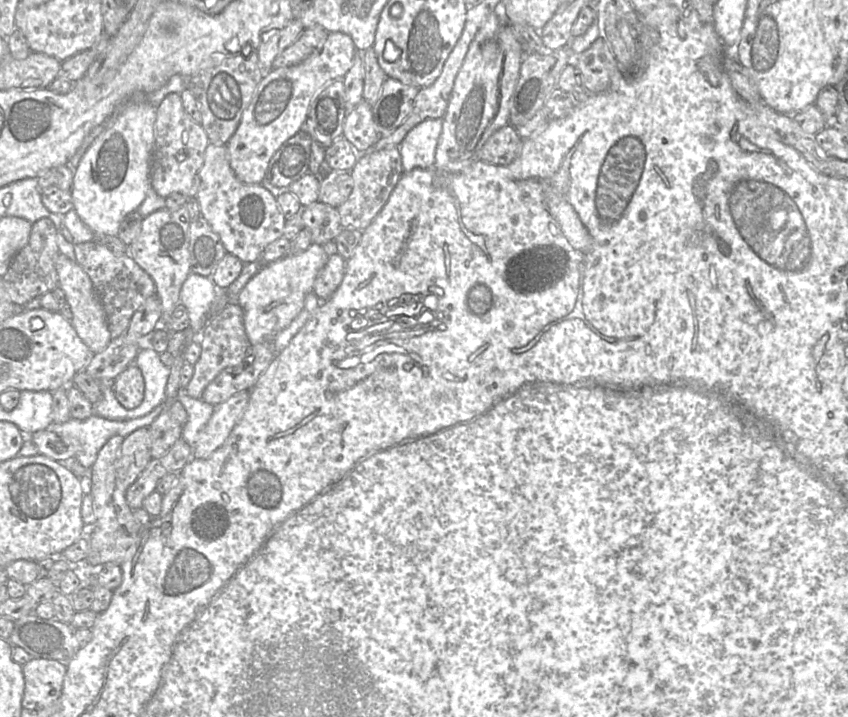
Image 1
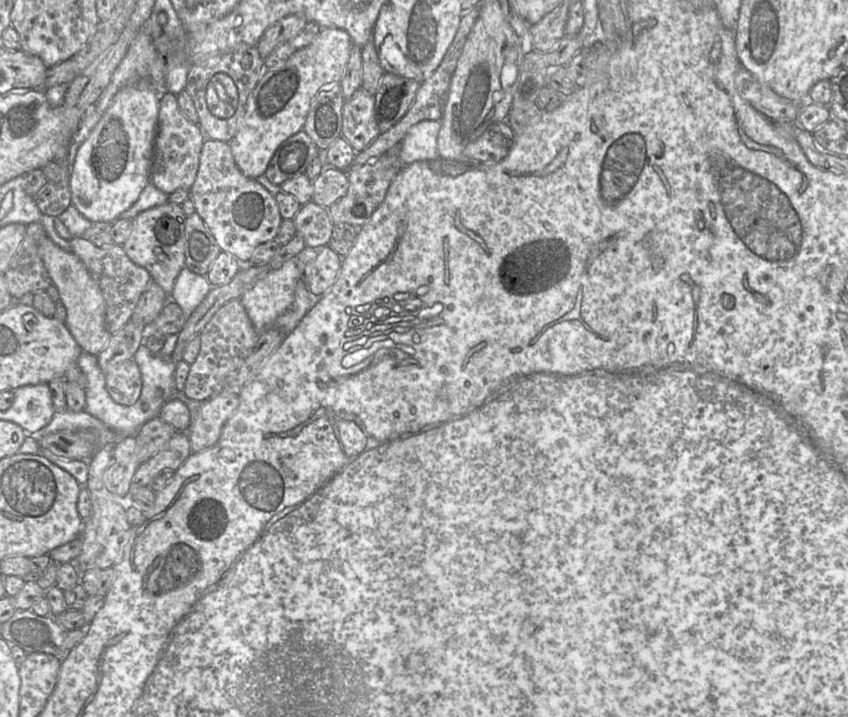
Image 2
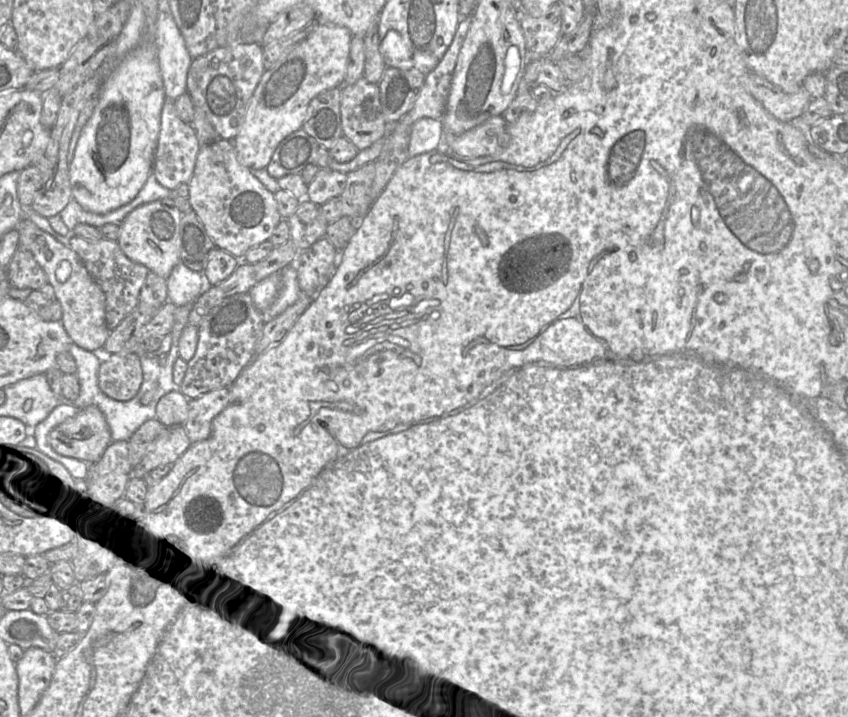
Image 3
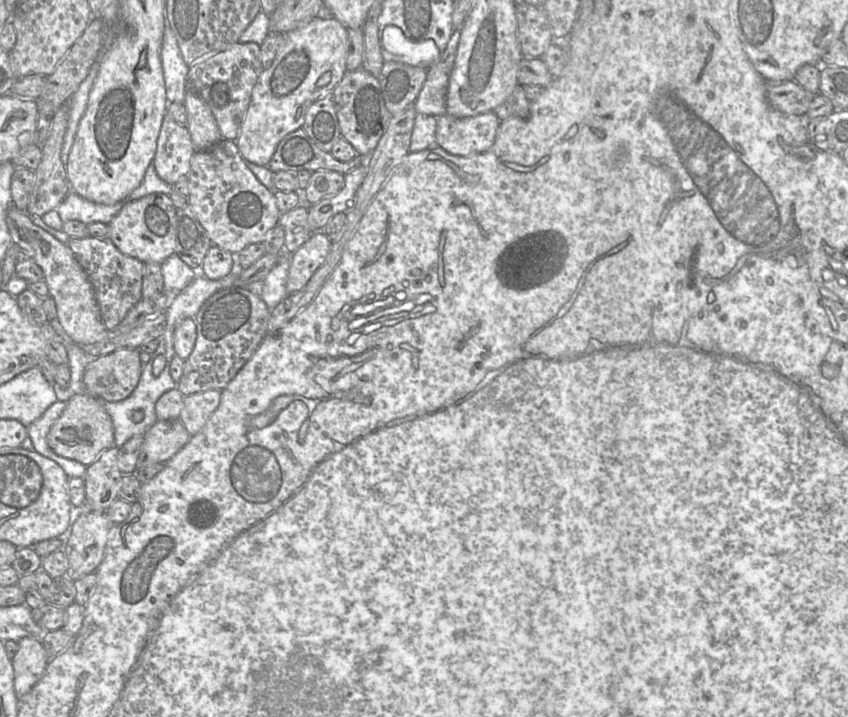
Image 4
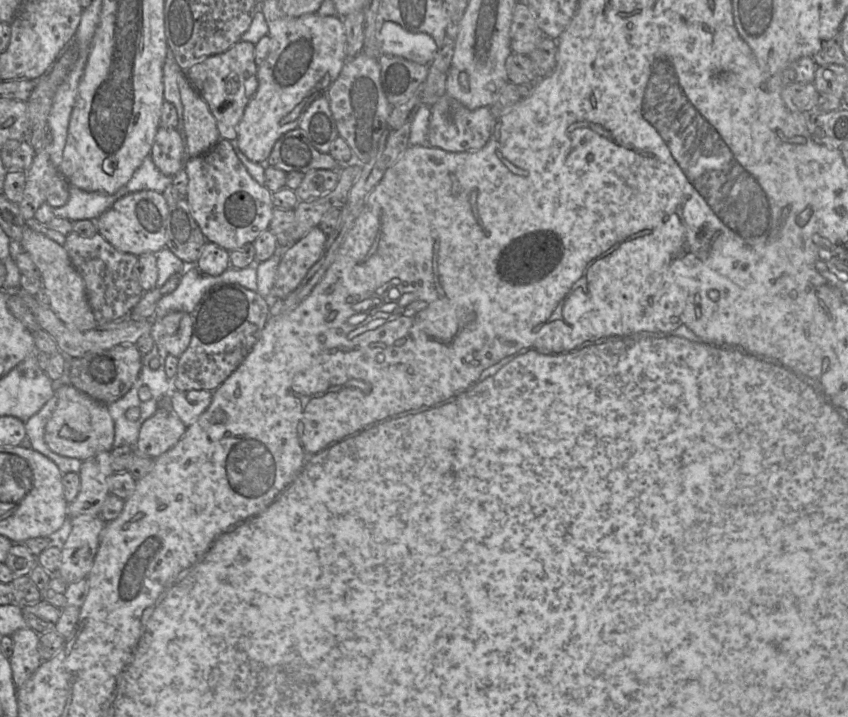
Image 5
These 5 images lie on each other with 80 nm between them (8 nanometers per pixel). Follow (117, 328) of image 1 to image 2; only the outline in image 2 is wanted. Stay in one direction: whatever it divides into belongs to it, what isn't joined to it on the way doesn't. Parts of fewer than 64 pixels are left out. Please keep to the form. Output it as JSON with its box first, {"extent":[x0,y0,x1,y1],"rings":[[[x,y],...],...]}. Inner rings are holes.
{"extent":[69,237,152,335],"rings":[[[72,237],[69,244],[71,251],[83,262],[103,294],[107,328],[112,335],[131,320],[140,296],[152,277],[145,268],[131,261],[119,244],[98,247],[85,237]]]}

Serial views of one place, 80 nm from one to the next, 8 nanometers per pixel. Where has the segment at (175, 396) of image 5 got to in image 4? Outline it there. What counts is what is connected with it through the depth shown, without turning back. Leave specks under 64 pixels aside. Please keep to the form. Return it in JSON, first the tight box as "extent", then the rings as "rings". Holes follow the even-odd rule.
{"extent":[179,389,221,434],"rings":[[[210,389],[184,397],[179,420],[189,434],[197,434],[206,424],[221,400],[221,390]]]}

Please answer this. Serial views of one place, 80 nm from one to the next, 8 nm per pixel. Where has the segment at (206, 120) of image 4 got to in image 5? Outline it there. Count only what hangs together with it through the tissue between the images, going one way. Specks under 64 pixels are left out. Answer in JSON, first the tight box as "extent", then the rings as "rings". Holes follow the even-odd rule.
{"extent":[178,71,221,160],"rings":[[[185,71],[178,76],[178,87],[183,105],[187,160],[208,151],[221,137],[208,104],[187,78]]]}

